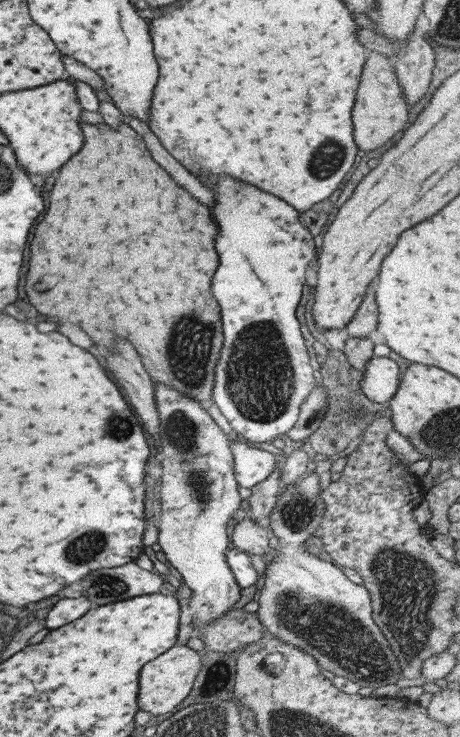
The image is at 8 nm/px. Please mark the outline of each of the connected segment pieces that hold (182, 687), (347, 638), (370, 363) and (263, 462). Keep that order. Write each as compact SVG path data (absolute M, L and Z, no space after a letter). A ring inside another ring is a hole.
M175 644L171 648L149 660L139 674L137 706L143 712L153 716L161 716L173 710L181 700L187 697L195 676L199 672L201 654L186 645Z
M305 474L301 480L278 492L266 524L271 534L277 538L278 546L274 549L275 556L268 558L269 563L266 564L263 588L259 592L255 613L264 632L281 642L304 650L315 659L321 669L329 670L335 676L343 676L360 687L375 689L394 684L403 677L401 669L387 639L374 624L367 590L347 579L343 575L343 569L333 565L329 558L312 556L302 547L305 540L311 538L316 531L325 507L320 499L319 477L316 474Z
M373 355L366 362L358 383L369 400L384 404L393 396L399 381L397 364L388 357Z
M237 439L229 442L234 460L233 472L241 488L251 488L261 482L277 466L277 457L273 454L251 447L247 442Z

